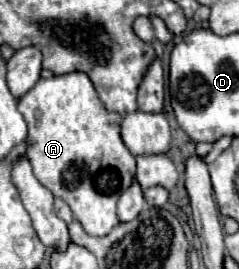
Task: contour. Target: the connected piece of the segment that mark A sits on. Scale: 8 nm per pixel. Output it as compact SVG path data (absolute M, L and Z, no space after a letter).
M82 72L52 76L48 80L40 78L36 86L24 98L18 100L18 108L28 124L30 148L26 156L34 168L34 176L54 196L62 198L70 206L74 218L78 218L78 222L88 234L106 236L118 224L116 202L120 198L120 192L132 184L136 172L136 160L120 140L122 116L104 108L90 78Z

